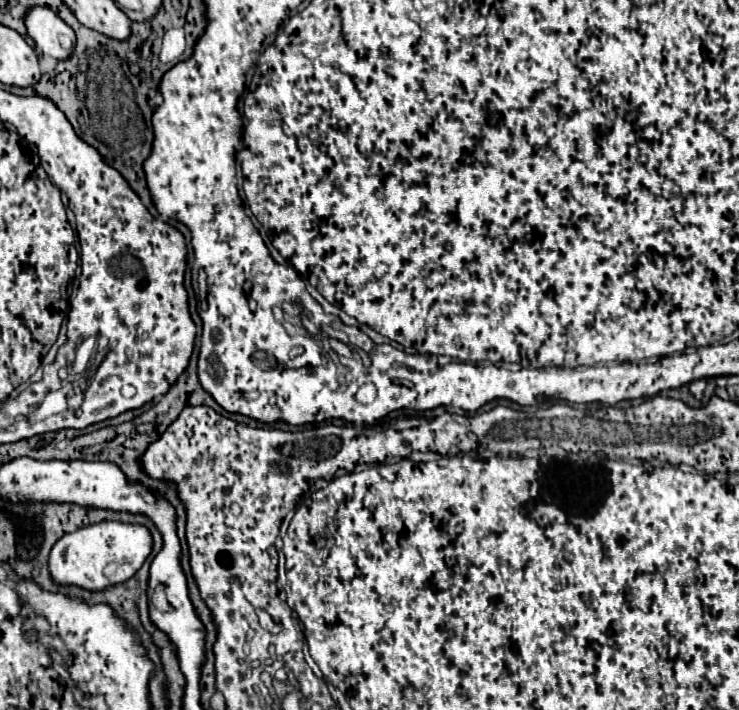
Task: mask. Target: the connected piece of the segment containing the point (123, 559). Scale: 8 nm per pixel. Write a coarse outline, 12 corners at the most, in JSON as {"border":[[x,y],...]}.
{"border":[[103,520],[51,550],[59,584],[105,590],[153,550],[141,524]]}

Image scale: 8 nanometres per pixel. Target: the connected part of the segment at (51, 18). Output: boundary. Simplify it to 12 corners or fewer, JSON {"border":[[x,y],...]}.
{"border":[[29,10],[25,26],[43,56],[69,60],[75,32],[53,10]]}

